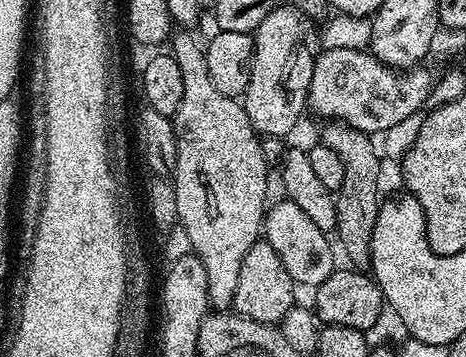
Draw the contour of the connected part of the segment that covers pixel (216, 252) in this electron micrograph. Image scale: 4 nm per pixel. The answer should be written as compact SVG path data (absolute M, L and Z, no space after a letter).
M189 33L181 34L185 35L174 34L171 39L171 54L175 61L179 61L179 69L183 72L183 101L171 116L177 138L177 166L171 172L171 182L178 202L179 226L187 233L192 254L200 257L203 267L207 269L209 306L225 313L233 305L243 257L247 257L247 249L251 249L251 245L259 242L263 235L270 164L244 106L234 96L219 93L219 89L215 89L215 84L211 82L204 46L200 42L197 44Z

